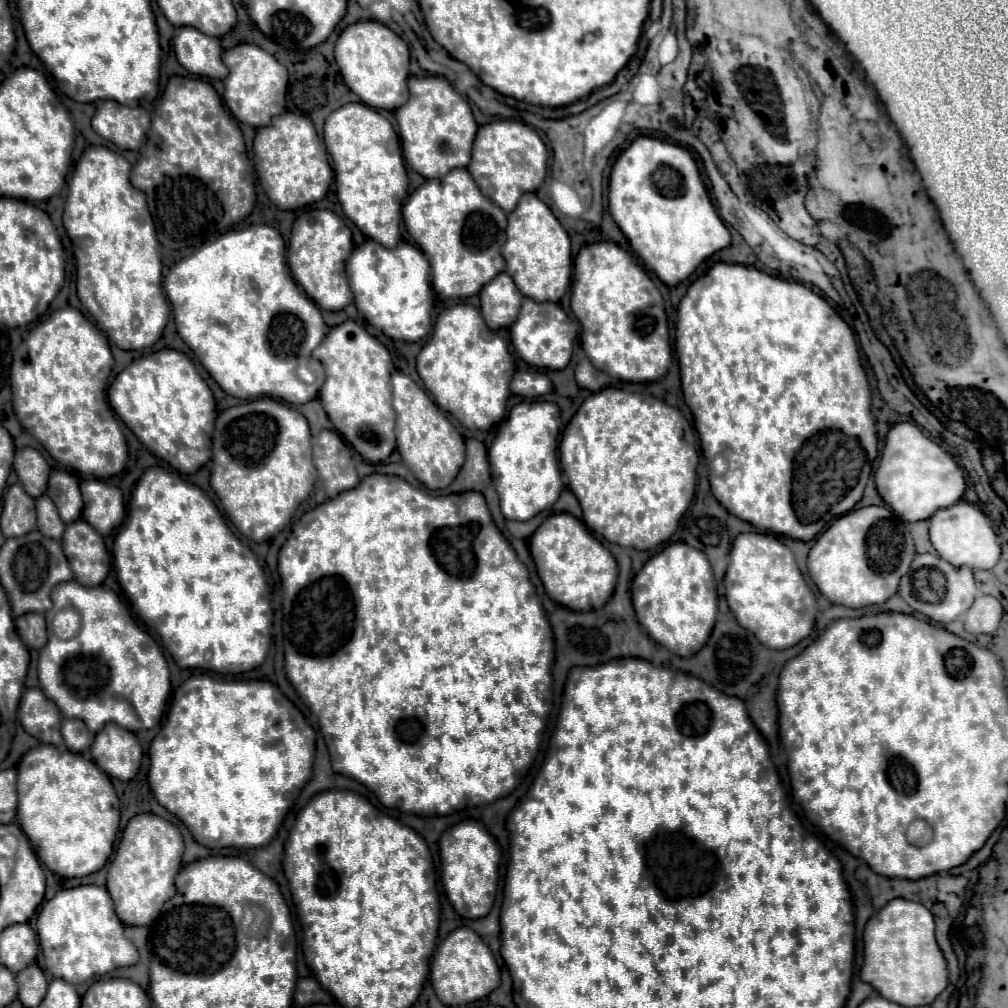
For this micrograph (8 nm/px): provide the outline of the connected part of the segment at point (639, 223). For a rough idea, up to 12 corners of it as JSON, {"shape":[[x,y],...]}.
{"shape":[[637,137],[609,211],[665,285],[731,245],[691,153]]}

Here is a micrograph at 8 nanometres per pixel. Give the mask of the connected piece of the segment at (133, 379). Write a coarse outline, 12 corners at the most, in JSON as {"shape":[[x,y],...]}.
{"shape":[[163,349],[111,383],[109,403],[177,471],[211,459],[215,399]]}

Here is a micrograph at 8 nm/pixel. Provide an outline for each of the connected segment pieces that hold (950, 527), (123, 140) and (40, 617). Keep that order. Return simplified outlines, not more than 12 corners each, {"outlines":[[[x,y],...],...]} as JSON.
{"outlines":[[[967,501],[929,519],[931,543],[953,567],[993,569],[1001,545]],[[101,101],[95,133],[131,151],[150,123],[144,108]],[[43,613],[15,619],[19,637],[35,651],[47,643]]]}

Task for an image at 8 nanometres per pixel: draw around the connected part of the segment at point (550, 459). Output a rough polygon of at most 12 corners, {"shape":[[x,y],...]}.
{"shape":[[523,401],[489,465],[505,519],[559,499],[561,411]]}

